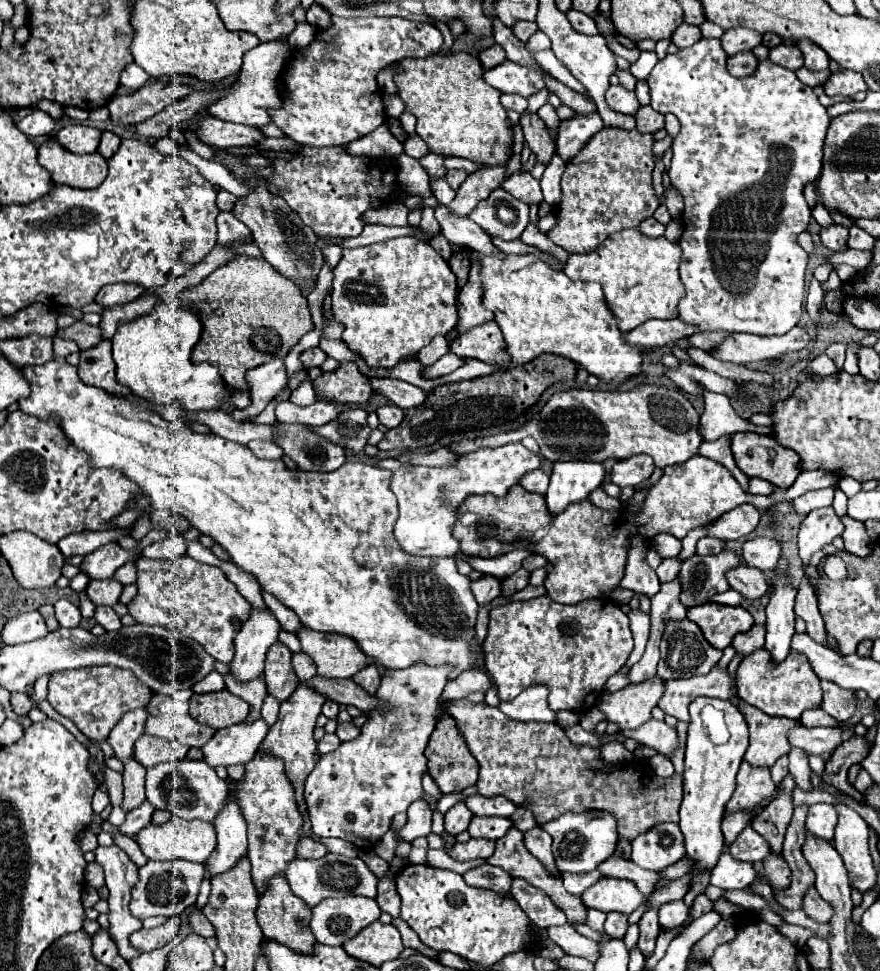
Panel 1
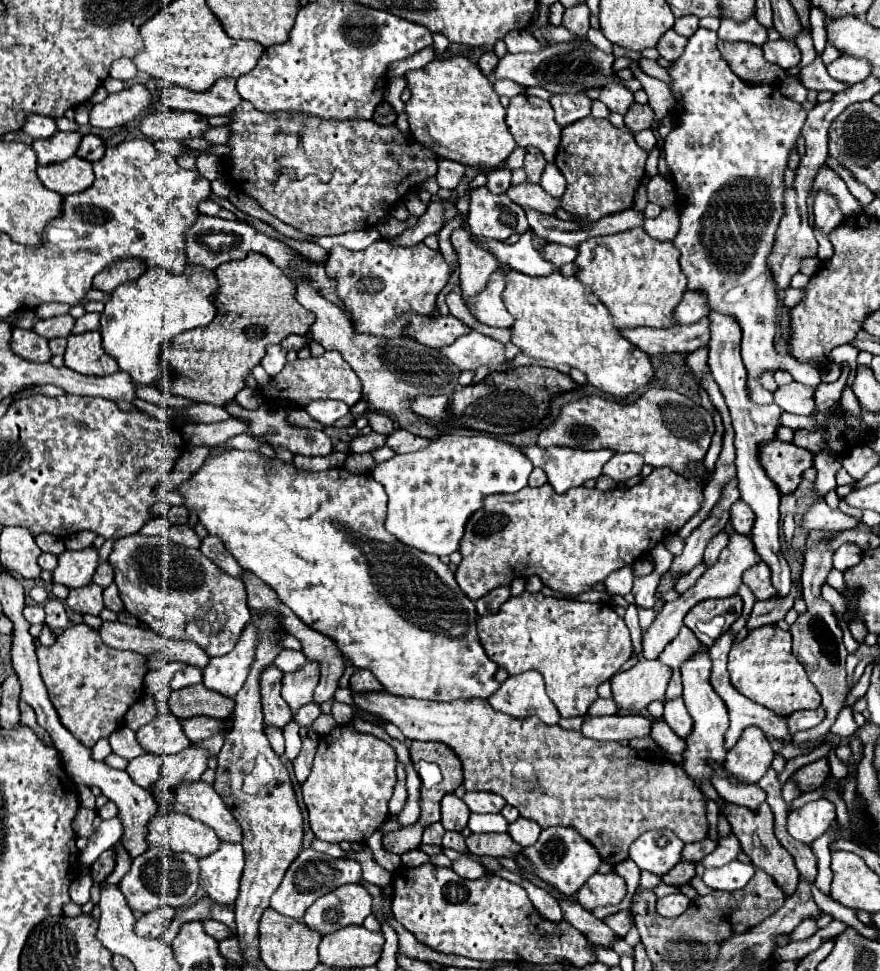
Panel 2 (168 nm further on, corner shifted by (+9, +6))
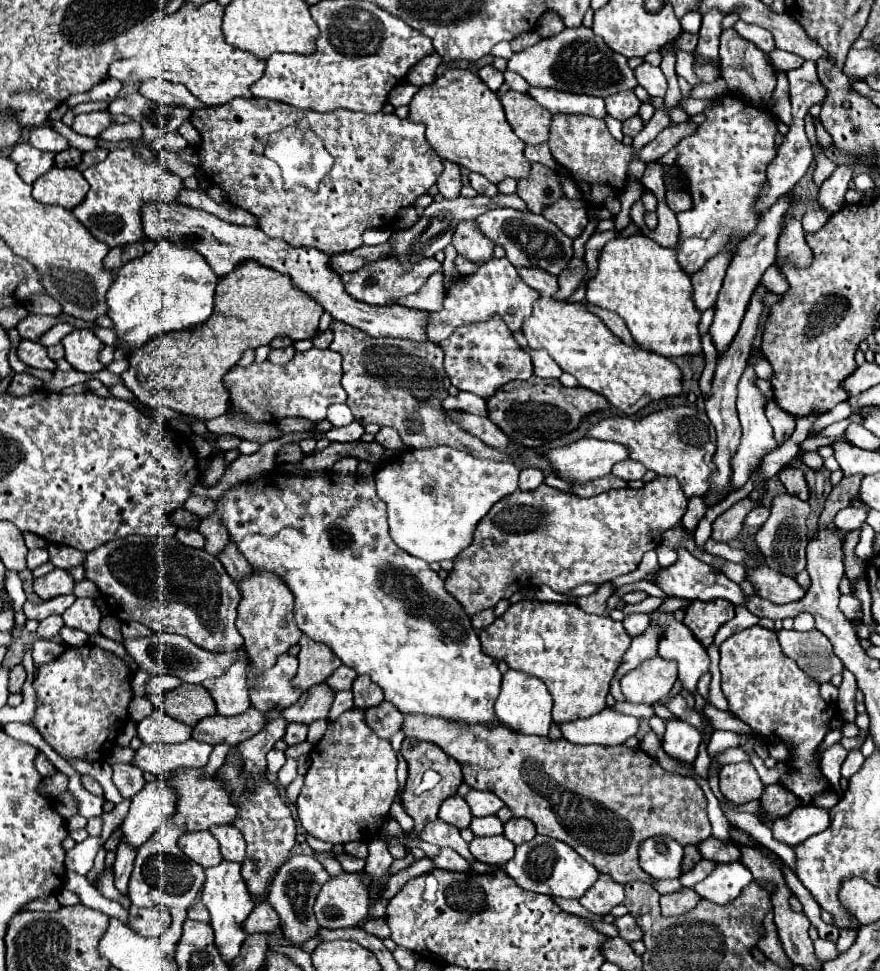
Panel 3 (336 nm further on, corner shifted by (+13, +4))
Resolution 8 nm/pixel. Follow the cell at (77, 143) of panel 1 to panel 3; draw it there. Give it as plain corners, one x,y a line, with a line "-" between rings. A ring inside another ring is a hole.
17,144
9,158
17,164
17,172
21,180
27,184
33,184
39,176
43,176
47,170
53,168
53,152
41,152
33,148
31,144

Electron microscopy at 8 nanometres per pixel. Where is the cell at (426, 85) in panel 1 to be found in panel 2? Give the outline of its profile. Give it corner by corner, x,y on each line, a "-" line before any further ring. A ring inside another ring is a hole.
465,56
433,60
421,70
405,74
411,98
405,104
413,138
439,158
465,166
495,168
513,152
515,140
505,126
505,108
493,90
493,82

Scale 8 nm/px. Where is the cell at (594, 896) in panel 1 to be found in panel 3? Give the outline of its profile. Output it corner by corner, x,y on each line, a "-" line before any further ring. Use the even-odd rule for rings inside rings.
599,874
593,888
589,888
589,892
585,892
585,896
581,896
579,904
593,914
605,916
611,912
611,908
621,904
623,898
625,898
623,886
617,884
613,878

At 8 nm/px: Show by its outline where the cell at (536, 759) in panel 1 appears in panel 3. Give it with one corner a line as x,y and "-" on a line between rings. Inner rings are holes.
405,716
403,732
409,738
427,740
441,746
461,764
463,780
471,788
495,792
509,806
513,816
523,818
527,814
525,818
535,824
537,834
551,836
569,844
601,874
609,874
619,884
627,884
629,880
651,880
637,862
637,848
643,840
653,836
669,836
681,846
687,846
699,844
701,840
711,836
711,824
705,810
707,800
699,784
691,778
669,774
657,764
657,760
647,756
641,748
595,744
577,746
569,744
565,738
549,740
543,736
527,736
505,726
467,726
427,716

